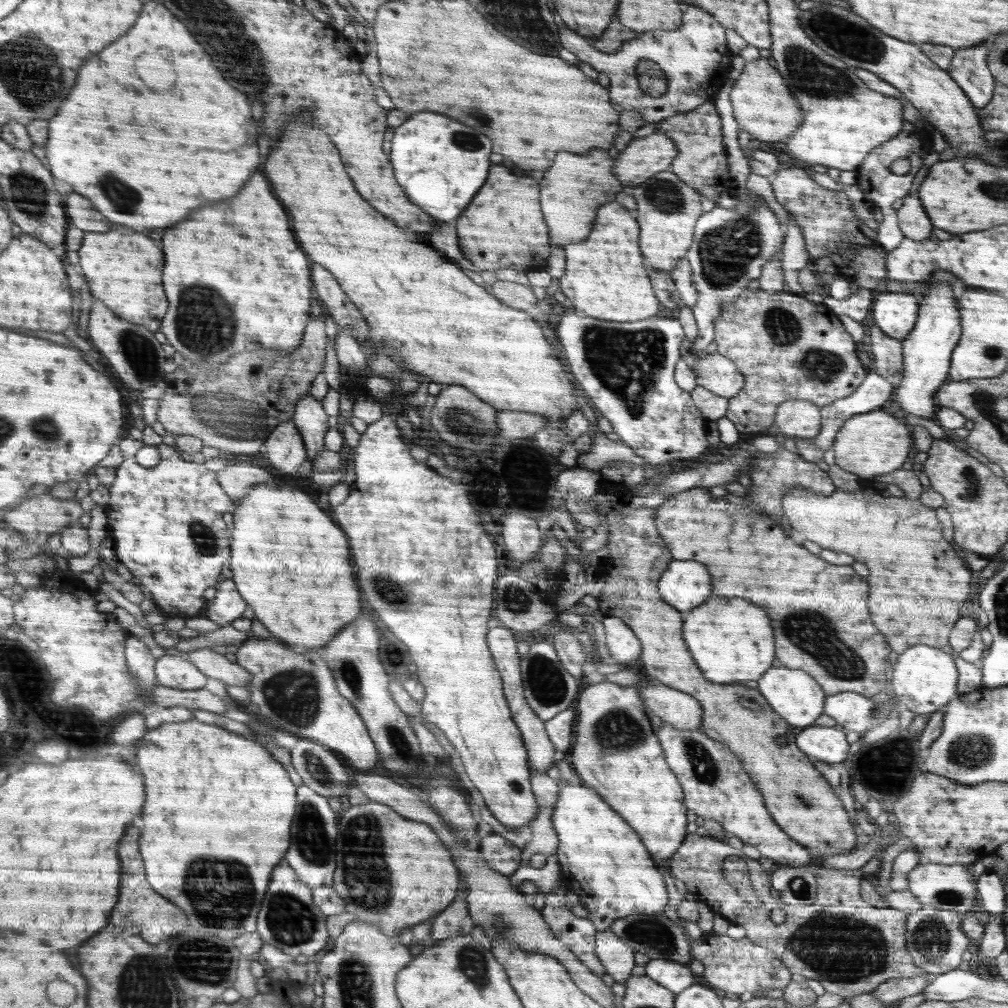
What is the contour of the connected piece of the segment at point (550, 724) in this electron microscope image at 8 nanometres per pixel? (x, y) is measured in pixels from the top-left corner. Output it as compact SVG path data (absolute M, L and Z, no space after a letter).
M575 704L556 714L554 718L545 722L545 730L553 741L558 755L568 755L574 739L574 727L577 721L577 709Z

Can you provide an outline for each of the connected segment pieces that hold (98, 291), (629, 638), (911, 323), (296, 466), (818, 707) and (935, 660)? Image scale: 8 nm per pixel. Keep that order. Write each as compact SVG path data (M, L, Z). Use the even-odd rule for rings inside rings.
M114 226L114 230L106 234L90 232L85 236L80 254L88 282L92 286L92 294L104 300L114 312L122 314L122 318L150 326L154 332L160 331L170 310L162 272L166 266L164 250L148 234L136 230L132 234L128 226Z
M605 617L602 624L614 668L624 668L625 664L636 662L640 656L640 639L636 632L618 617Z
M883 292L872 301L875 325L886 336L902 342L916 328L920 303L915 295Z
M293 420L278 424L266 438L265 447L270 464L286 474L302 471L308 460L308 448Z
M777 664L773 669L768 669L757 682L758 690L765 696L769 706L789 724L807 728L822 714L822 706L825 706L824 690L805 670L794 670Z
M926 644L914 645L905 650L904 653L896 654L894 658L894 677L890 679L897 700L907 712L916 715L932 713L945 707L950 700L956 696L958 686L958 670L954 666L954 658L950 652L942 651L938 647Z

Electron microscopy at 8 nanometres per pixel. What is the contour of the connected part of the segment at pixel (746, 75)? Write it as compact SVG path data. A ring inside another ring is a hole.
M760 57L747 62L740 77L734 80L730 89L730 102L740 130L745 130L752 139L760 142L784 141L789 135L797 132L805 120L805 111L802 110L801 104L792 98L794 94L790 94L788 88L781 72L770 66L766 58Z

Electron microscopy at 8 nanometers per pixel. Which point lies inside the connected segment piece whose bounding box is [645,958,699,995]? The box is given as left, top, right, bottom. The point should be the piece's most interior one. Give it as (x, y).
(676, 977)

